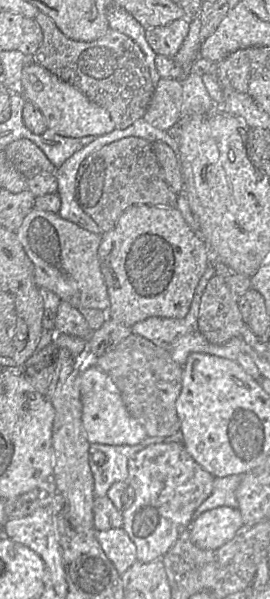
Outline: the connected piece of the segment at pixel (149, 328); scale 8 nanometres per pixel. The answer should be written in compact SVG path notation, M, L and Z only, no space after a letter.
M208 265L198 282L190 309L185 317L180 319L149 317L132 326L132 333L150 340L163 349L169 349L180 337L198 331L201 297L208 281L215 273L213 265Z

